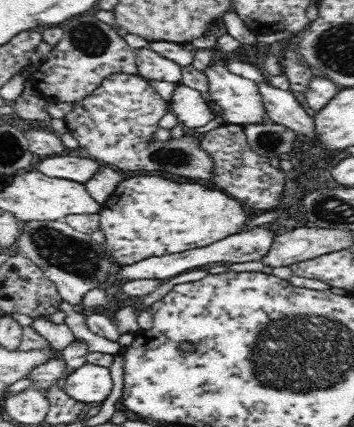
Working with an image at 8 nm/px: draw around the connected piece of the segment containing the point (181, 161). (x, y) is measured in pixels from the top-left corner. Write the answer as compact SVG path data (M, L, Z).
M125 72L106 76L92 94L72 103L71 111L63 119L67 130L78 140L81 155L120 170L170 174L190 182L213 182L215 162L208 151L200 147L197 133L186 131L180 138L165 141L154 141L150 137L158 130L158 121L171 103L164 101L144 77Z

